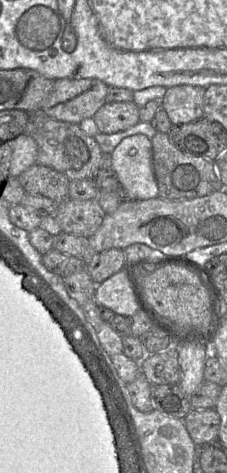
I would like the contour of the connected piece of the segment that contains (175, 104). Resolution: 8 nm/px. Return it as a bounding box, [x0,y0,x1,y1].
[161,85,205,125]

